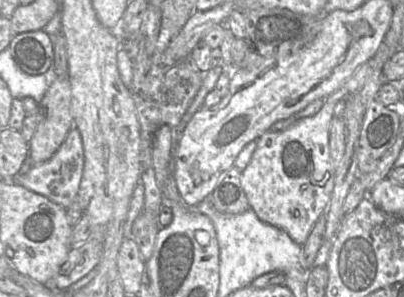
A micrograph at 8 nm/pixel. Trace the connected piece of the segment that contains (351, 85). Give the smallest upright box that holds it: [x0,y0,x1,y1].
[241,59,371,246]

